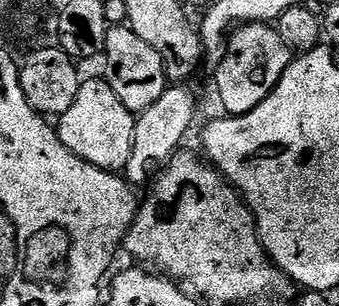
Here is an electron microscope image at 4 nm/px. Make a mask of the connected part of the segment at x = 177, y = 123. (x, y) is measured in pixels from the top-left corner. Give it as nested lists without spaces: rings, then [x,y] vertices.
[[[171,84],[149,108],[138,111],[133,132],[133,152],[129,152],[129,162],[123,171],[124,178],[134,187],[146,185],[154,170],[171,161],[174,154],[180,153],[183,137],[195,122],[195,94],[187,84]]]

